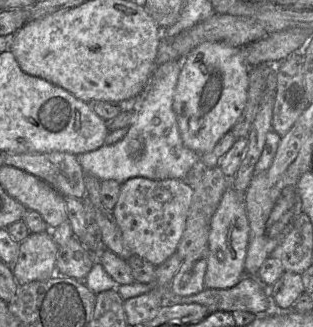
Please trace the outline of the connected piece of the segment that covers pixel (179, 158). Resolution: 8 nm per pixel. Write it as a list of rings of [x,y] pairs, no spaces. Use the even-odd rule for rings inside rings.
[[[173,60],[155,68],[145,92],[129,105],[136,108],[135,119],[121,140],[77,155],[84,174],[90,174],[100,181],[115,180],[120,184],[134,177],[185,180],[201,155],[184,145],[173,109],[175,90],[182,69],[181,62]]]

